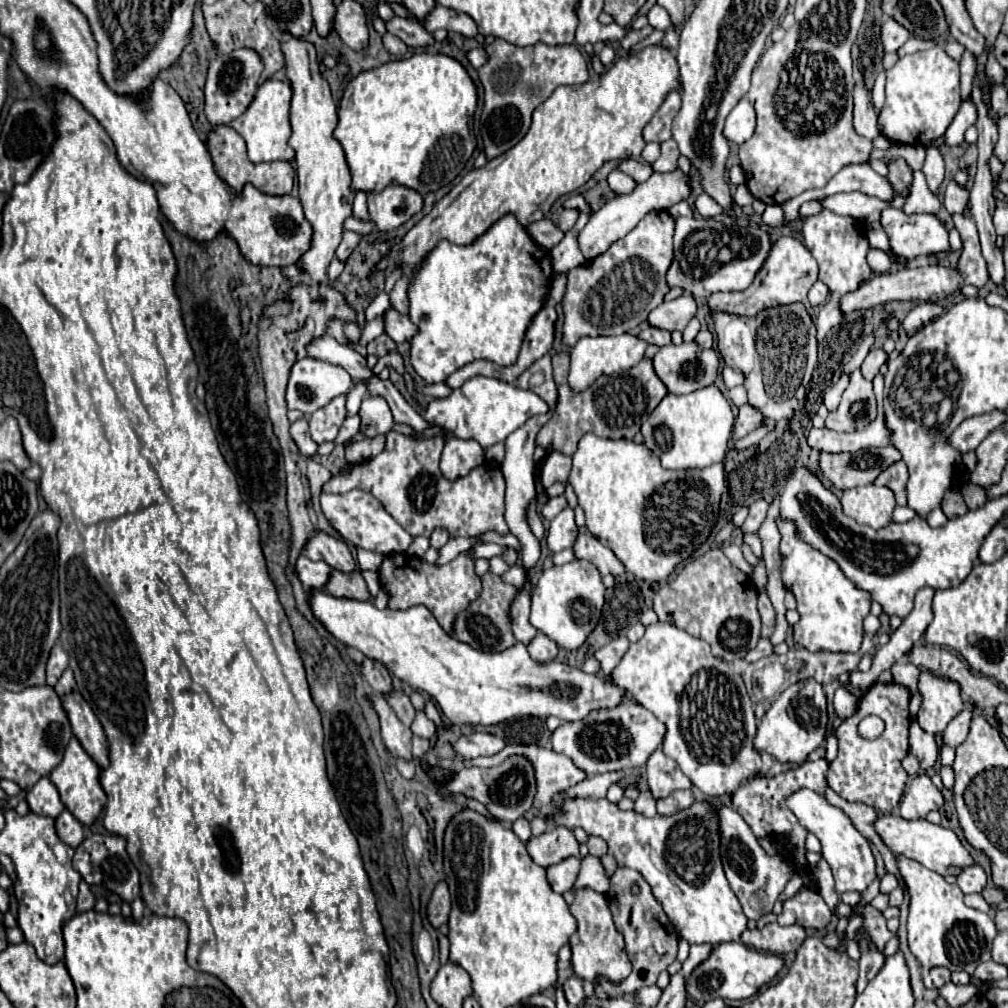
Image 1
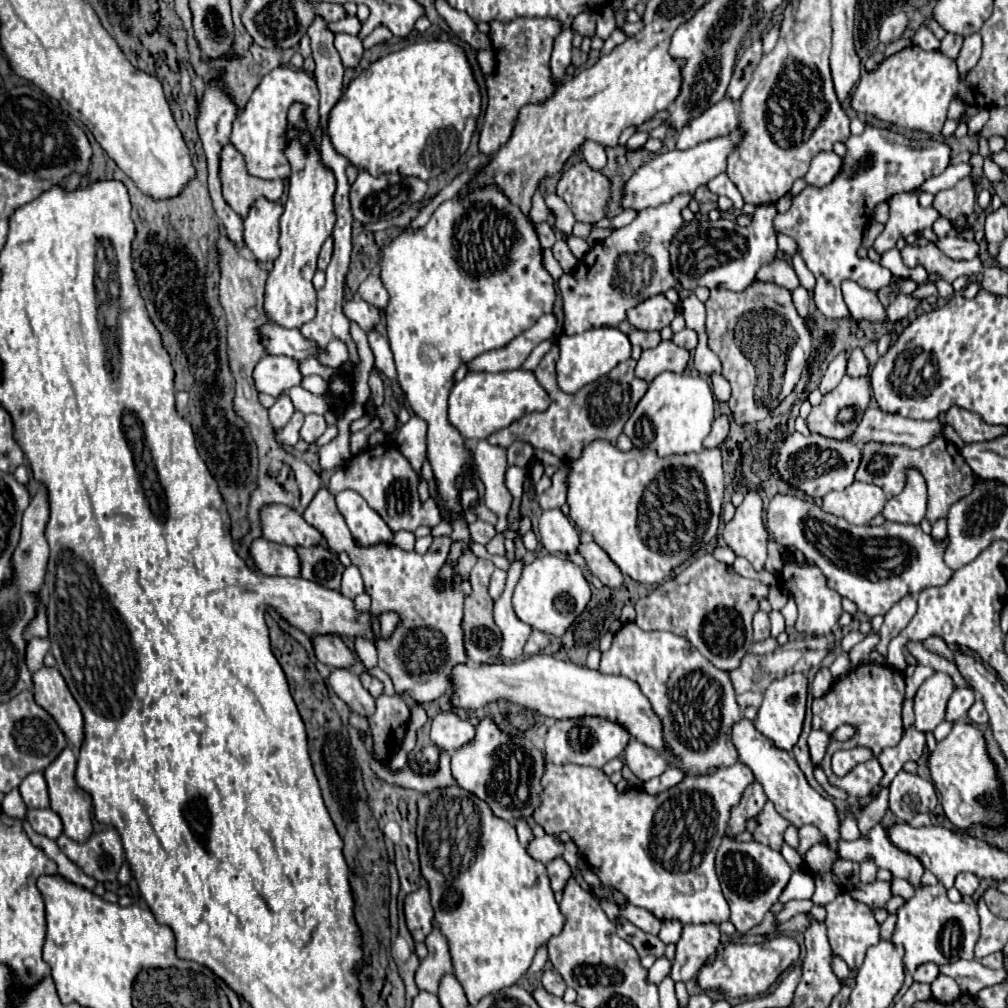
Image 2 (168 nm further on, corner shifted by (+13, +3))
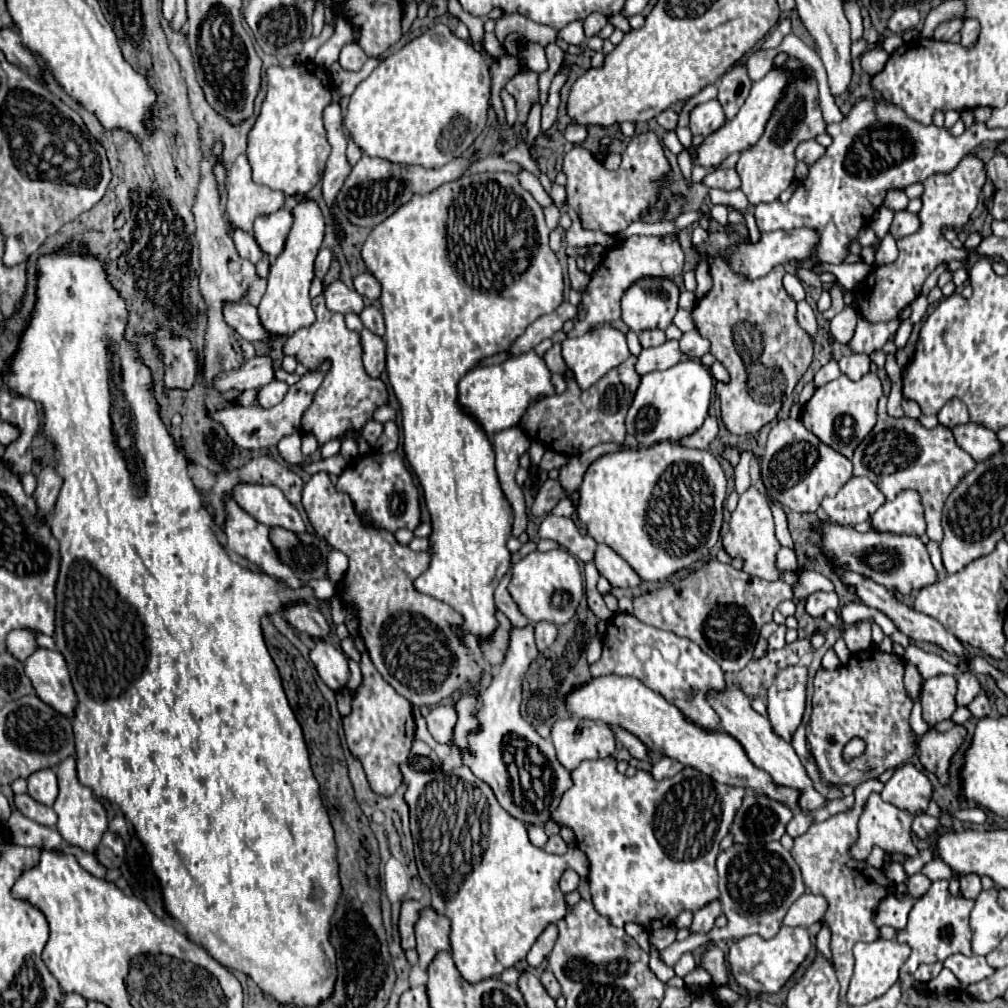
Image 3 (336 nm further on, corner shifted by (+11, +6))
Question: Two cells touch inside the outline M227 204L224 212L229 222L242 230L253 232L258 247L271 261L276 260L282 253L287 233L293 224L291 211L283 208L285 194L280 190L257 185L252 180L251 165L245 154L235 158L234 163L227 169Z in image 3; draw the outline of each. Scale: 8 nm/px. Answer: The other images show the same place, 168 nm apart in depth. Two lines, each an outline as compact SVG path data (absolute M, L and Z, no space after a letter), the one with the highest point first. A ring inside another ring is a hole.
M245 154L235 158L227 169L227 204L224 212L229 222L252 232L255 217L275 213L283 208L285 194L280 190L257 185L252 180L251 165Z
M280 208L275 213L255 217L252 232L258 247L271 261L282 253L287 233L293 224L291 211Z

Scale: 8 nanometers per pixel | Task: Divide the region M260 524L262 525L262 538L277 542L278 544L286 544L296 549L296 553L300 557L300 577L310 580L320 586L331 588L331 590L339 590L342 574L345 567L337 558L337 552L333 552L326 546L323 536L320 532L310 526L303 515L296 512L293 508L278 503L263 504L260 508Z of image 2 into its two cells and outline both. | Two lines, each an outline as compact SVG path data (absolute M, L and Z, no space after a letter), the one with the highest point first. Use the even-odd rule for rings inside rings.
M278 503L263 504L260 508L262 538L286 546L315 546L323 540L320 532L310 526L303 515Z
M324 540L315 546L296 547L296 553L300 557L301 578L331 590L340 589L345 567L337 558L337 552L330 550Z

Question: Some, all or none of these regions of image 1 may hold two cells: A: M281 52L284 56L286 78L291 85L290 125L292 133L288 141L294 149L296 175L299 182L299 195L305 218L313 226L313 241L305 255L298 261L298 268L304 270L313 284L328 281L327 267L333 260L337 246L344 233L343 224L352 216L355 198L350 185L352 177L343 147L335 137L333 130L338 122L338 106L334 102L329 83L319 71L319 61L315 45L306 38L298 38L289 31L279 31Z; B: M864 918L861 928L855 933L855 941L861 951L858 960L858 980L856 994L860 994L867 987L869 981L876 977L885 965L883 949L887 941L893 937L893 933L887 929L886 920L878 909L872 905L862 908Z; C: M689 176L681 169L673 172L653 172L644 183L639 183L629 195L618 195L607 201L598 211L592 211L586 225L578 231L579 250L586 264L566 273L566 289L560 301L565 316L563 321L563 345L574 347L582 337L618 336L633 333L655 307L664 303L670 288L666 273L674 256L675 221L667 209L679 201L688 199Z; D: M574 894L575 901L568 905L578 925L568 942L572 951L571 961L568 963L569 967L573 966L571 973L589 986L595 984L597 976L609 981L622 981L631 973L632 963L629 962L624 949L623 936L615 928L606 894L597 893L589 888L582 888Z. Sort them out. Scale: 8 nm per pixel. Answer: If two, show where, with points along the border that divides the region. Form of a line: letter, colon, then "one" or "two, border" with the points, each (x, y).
A: one
B: two, border (863, 925), (869, 942), (881, 952)
C: two, border (665, 210), (651, 210), (633, 228), (587, 263)
D: one

